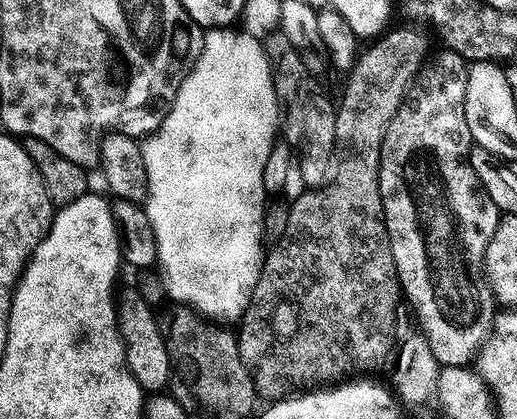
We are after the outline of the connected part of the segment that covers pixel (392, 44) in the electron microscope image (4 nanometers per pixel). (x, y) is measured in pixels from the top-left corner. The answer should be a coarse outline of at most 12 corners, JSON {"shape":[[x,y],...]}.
{"shape":[[430,52],[361,53],[338,173],[293,201],[235,336],[266,402],[377,375],[403,286],[381,144]]}

